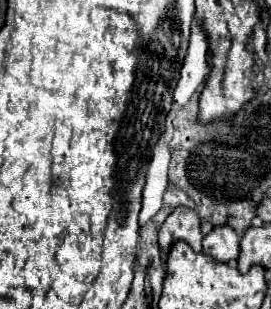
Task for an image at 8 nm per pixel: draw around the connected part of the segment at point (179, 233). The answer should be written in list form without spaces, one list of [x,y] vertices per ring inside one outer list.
[[[177,207],[167,219],[165,223],[159,227],[159,247],[163,251],[163,255],[169,253],[169,247],[175,241],[185,241],[193,247],[193,251],[201,251],[201,219],[197,215],[197,211],[187,209],[187,207]]]

